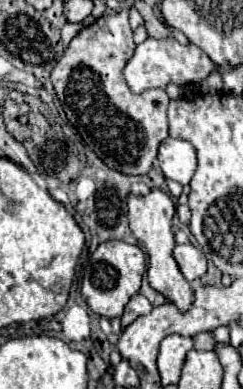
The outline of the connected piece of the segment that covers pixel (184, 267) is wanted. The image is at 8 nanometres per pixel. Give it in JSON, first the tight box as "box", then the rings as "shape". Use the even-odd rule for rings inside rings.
{"box":[173,243,207,281],"shape":[[[193,243],[175,245],[173,257],[175,257],[175,261],[177,261],[177,265],[187,281],[201,279],[207,273],[207,259],[201,253],[201,249],[195,247]]]}

